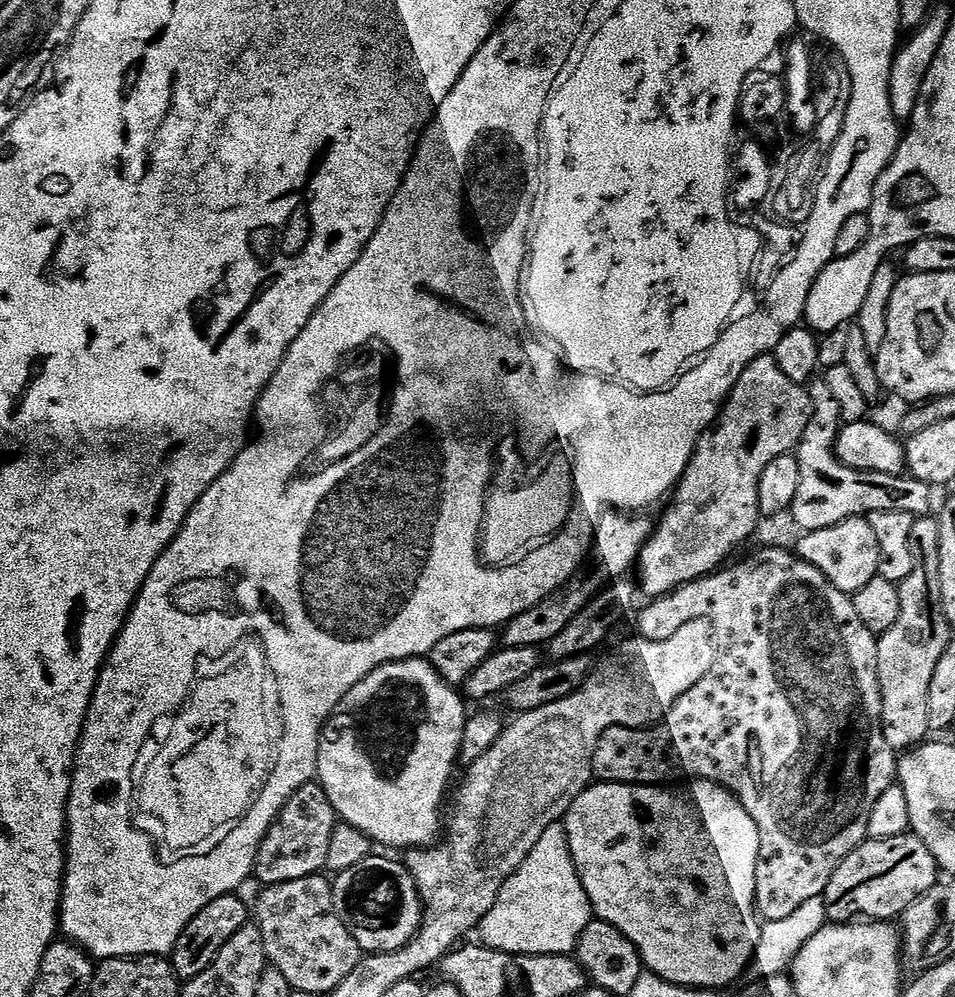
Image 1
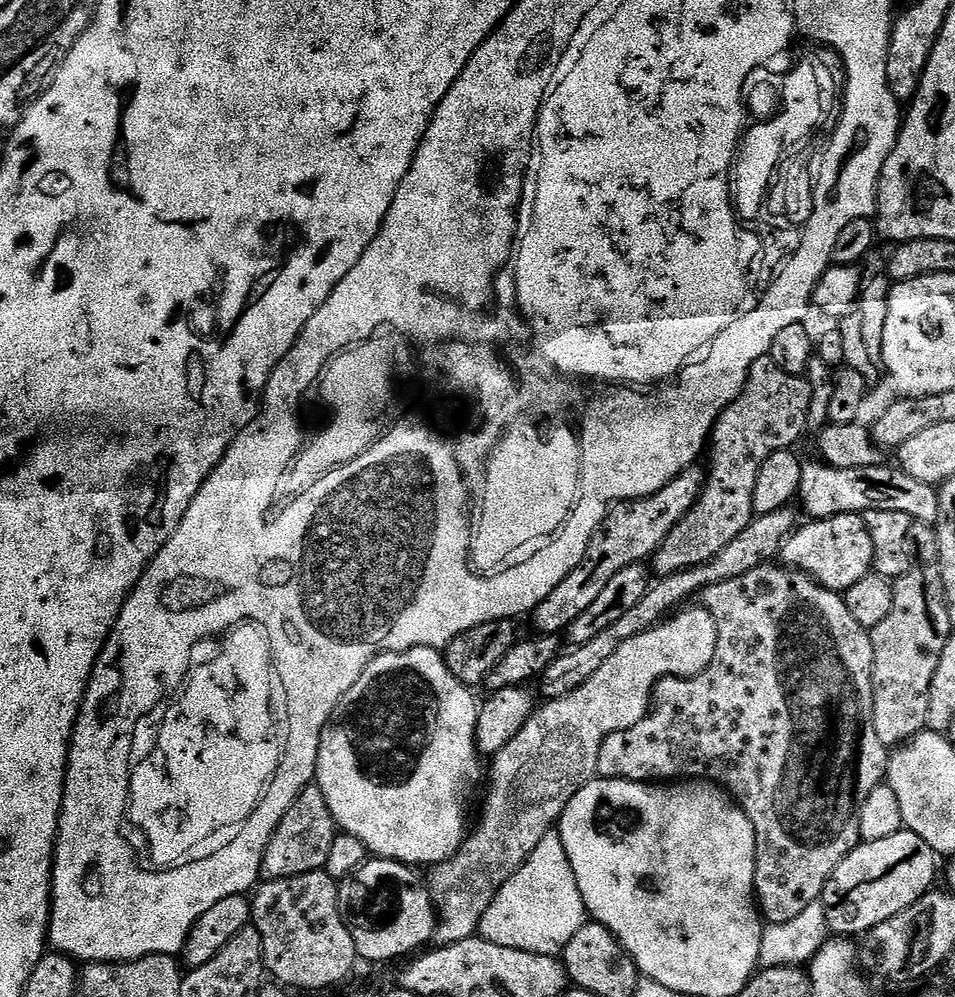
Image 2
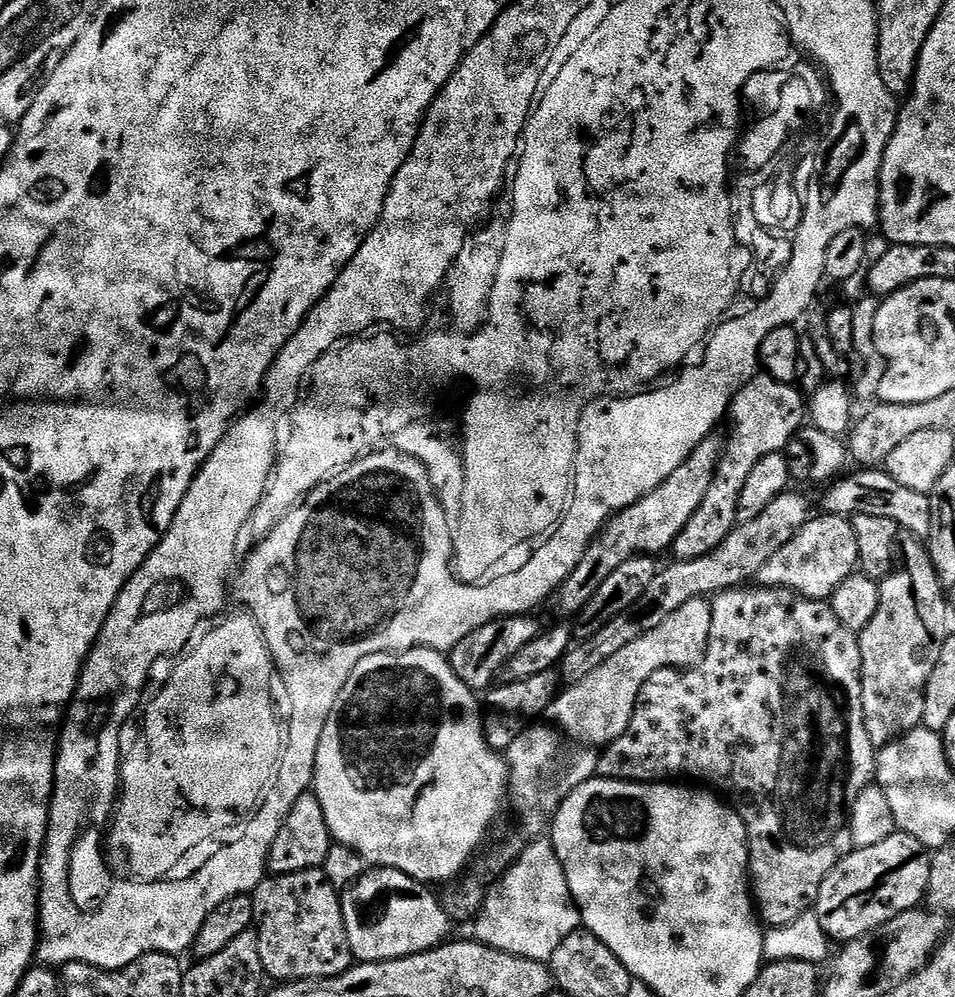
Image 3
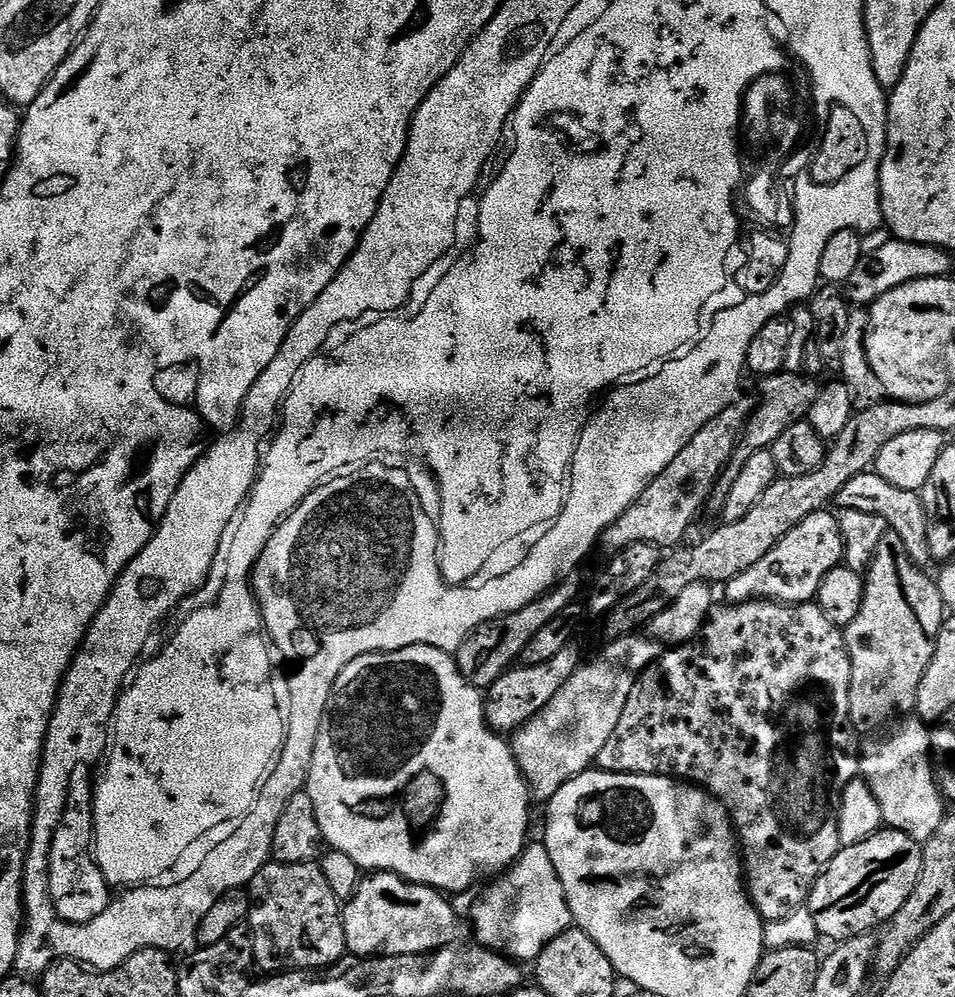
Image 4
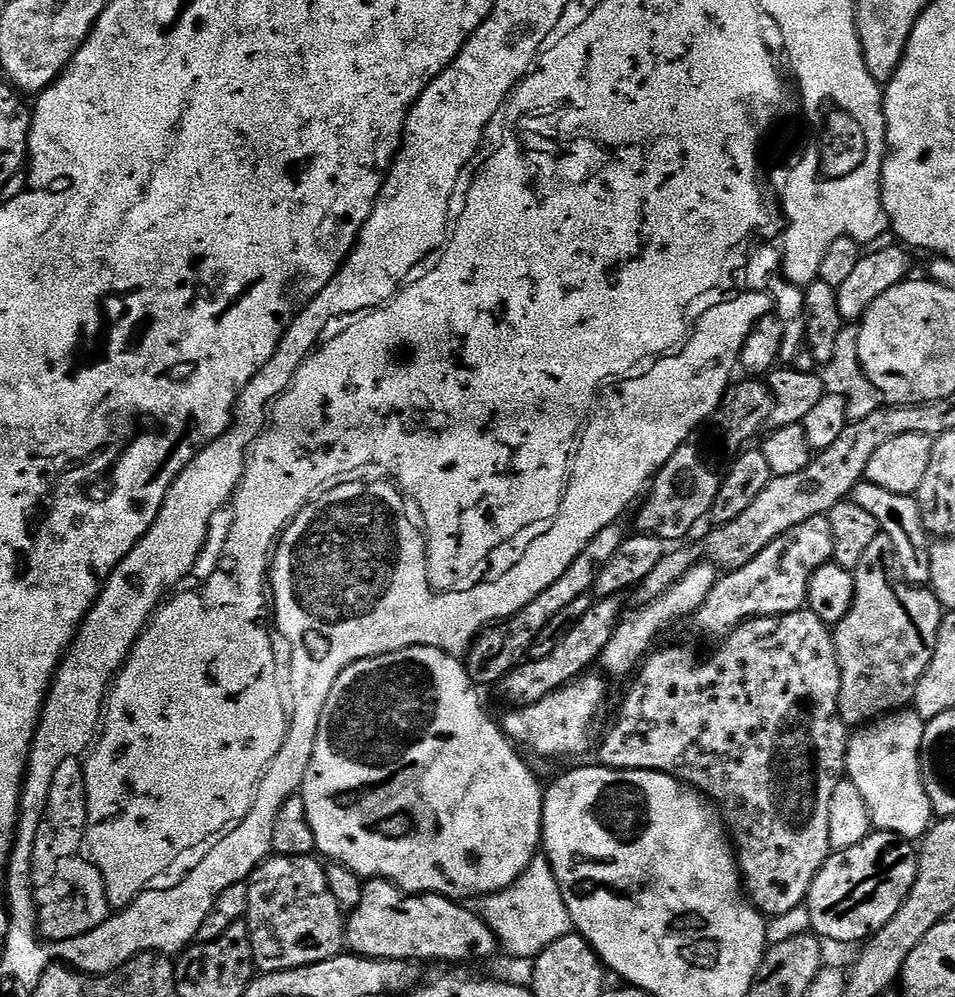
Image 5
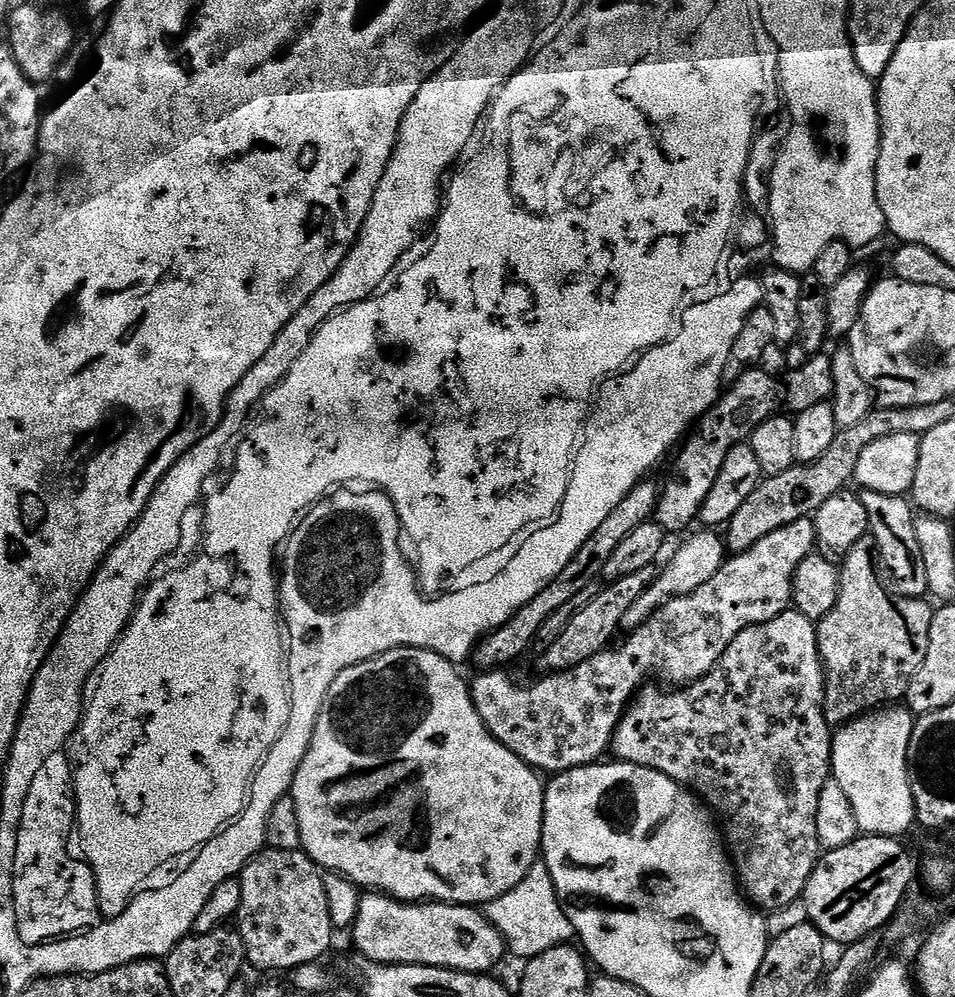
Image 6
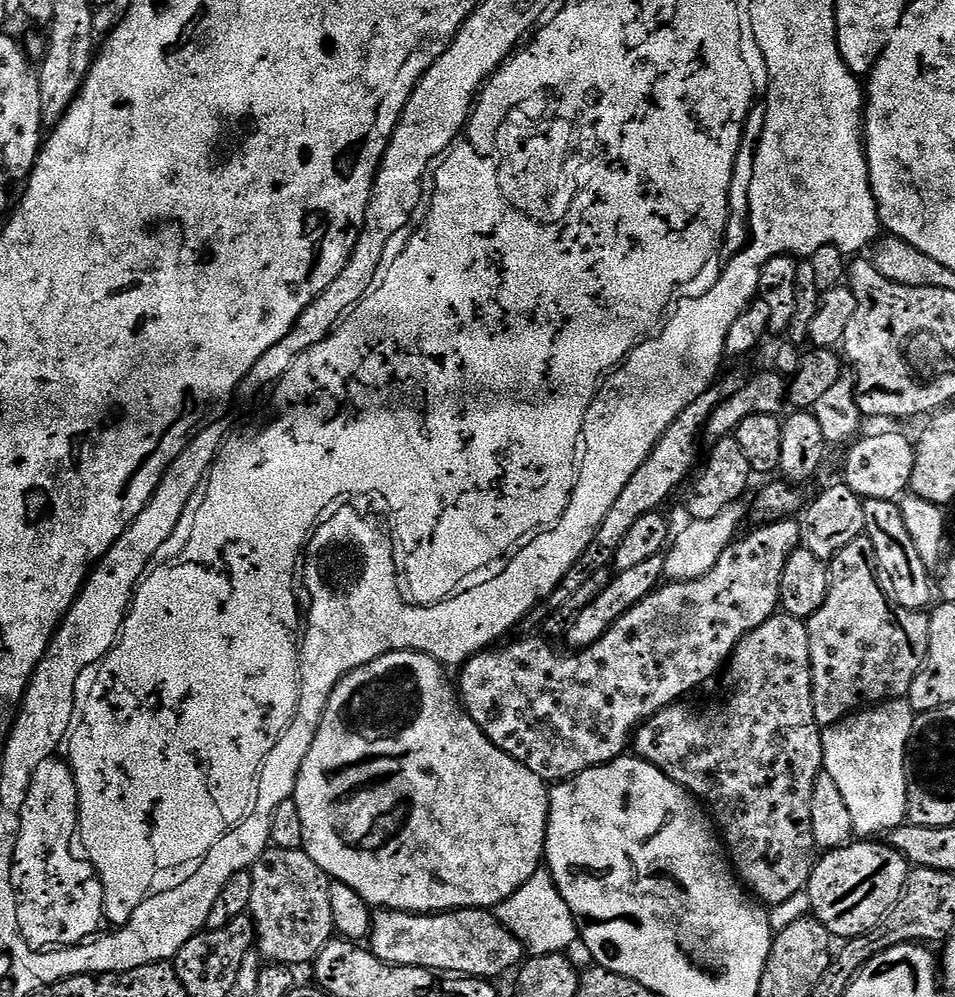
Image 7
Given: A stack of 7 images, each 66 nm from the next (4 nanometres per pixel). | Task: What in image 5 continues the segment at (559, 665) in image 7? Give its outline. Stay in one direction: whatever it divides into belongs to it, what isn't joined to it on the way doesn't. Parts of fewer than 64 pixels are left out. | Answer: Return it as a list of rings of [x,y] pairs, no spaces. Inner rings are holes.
[[[827,516],[806,518],[806,522],[798,522],[798,526],[794,526],[794,530],[786,530],[786,534],[774,538],[774,542],[770,542],[770,546],[766,546],[766,550],[762,550],[762,554],[758,554],[758,558],[754,558],[754,562],[746,562],[746,566],[733,572],[724,572],[710,590],[706,602],[702,602],[702,606],[697,610],[694,623],[706,635],[723,638],[732,633],[742,622],[751,620],[754,616],[781,616],[801,611],[808,602],[808,587],[814,570],[829,563],[833,554],[834,534],[830,531]],[[583,674],[568,684],[561,686],[556,692],[552,692],[542,698],[541,701],[533,704],[513,707],[513,712],[508,712],[502,719],[502,727],[505,736],[513,744],[521,749],[530,748],[542,756],[580,756],[592,744],[592,723],[596,720],[596,715],[600,712],[600,707],[604,704],[604,695],[608,688],[604,685],[605,677],[590,676],[592,674]]]

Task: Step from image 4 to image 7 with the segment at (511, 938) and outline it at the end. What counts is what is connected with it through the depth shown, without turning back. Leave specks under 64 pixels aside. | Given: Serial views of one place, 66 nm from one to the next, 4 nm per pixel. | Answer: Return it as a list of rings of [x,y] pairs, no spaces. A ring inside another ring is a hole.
[[[542,866],[524,883],[510,898],[506,898],[494,909],[494,915],[518,942],[522,942],[525,949],[532,956],[545,956],[555,952],[567,953],[572,943],[577,943],[578,929],[574,914],[570,914],[570,906],[566,906],[566,898],[558,890],[551,872]]]

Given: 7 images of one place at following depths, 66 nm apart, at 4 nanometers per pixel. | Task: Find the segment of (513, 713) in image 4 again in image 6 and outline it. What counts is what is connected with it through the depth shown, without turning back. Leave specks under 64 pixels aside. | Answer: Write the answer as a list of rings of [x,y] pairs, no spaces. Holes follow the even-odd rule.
[[[655,567],[643,568],[634,574],[626,574],[605,583],[597,596],[590,598],[590,602],[586,602],[586,606],[582,606],[582,610],[578,610],[578,614],[570,618],[570,626],[566,626],[564,633],[543,649],[544,657],[540,660],[544,668],[542,670],[549,673],[564,672],[574,666],[582,666],[582,662],[586,662],[586,658],[594,658],[594,654],[605,652],[621,635],[626,610],[630,610],[630,606],[634,606],[634,602],[642,598],[642,594],[656,580],[657,575]]]

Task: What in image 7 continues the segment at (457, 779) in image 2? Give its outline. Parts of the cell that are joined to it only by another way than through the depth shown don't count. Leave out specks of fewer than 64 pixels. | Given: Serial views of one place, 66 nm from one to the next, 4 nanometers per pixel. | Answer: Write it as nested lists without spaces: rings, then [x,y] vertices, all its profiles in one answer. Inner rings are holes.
[[[391,652],[385,656],[379,656],[374,662],[370,662],[366,666],[362,666],[358,670],[354,670],[350,674],[346,674],[338,683],[334,694],[330,694],[330,702],[326,706],[326,710],[322,714],[322,722],[316,731],[316,737],[310,746],[310,754],[306,754],[306,762],[302,762],[302,770],[296,779],[296,790],[294,799],[298,806],[298,815],[302,818],[302,838],[304,839],[303,852],[307,854],[314,862],[318,862],[318,866],[324,873],[337,884],[345,884],[350,886],[350,890],[358,890],[358,894],[362,894],[364,901],[376,910],[391,910],[394,912],[418,912],[421,914],[435,914],[438,912],[456,912],[459,908],[482,908],[485,910],[495,909],[506,898],[510,898],[510,894],[514,894],[524,885],[525,882],[537,870],[542,867],[542,861],[545,859],[544,841],[548,839],[548,793],[549,785],[538,774],[534,774],[534,770],[530,770],[526,766],[522,766],[522,762],[518,762],[510,754],[506,754],[498,746],[494,746],[494,742],[490,742],[490,738],[485,734],[478,722],[474,722],[474,718],[470,718],[470,714],[464,709],[463,703],[458,695],[457,689],[448,681],[445,665],[435,660],[433,656],[427,656],[421,652]]]

